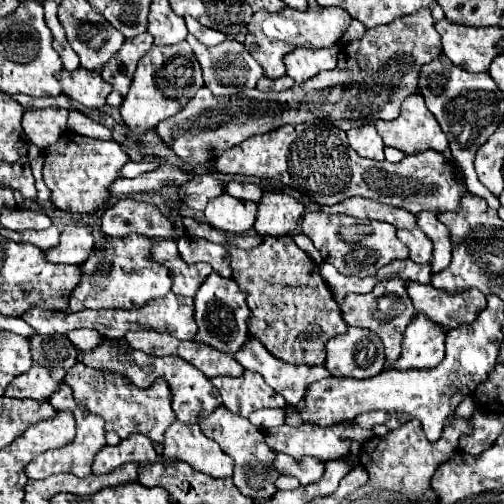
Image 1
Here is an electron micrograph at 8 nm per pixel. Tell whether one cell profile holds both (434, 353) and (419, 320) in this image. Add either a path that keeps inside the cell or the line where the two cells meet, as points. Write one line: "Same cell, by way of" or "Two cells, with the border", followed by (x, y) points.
Same cell, by way of (421, 347)

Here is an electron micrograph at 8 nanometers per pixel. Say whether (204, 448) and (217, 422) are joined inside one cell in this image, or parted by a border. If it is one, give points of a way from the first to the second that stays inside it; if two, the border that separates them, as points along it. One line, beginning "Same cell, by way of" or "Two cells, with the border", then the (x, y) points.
Two cells, with the border (199, 424), (202, 433), (216, 441), (232, 457), (235, 463), (232, 477)

